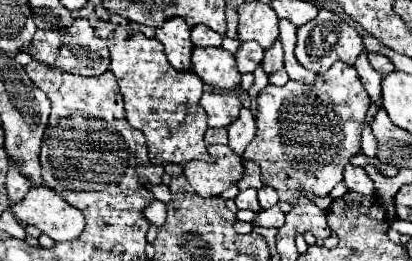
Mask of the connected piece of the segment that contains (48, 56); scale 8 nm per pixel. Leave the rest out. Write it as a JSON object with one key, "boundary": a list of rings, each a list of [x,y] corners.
{"boundary":[[[73,20],[67,30],[37,30],[31,46],[27,46],[27,54],[31,54],[37,62],[47,64],[49,68],[59,68],[79,76],[99,76],[109,68],[109,50],[105,40],[93,34],[93,28],[87,20]]]}

